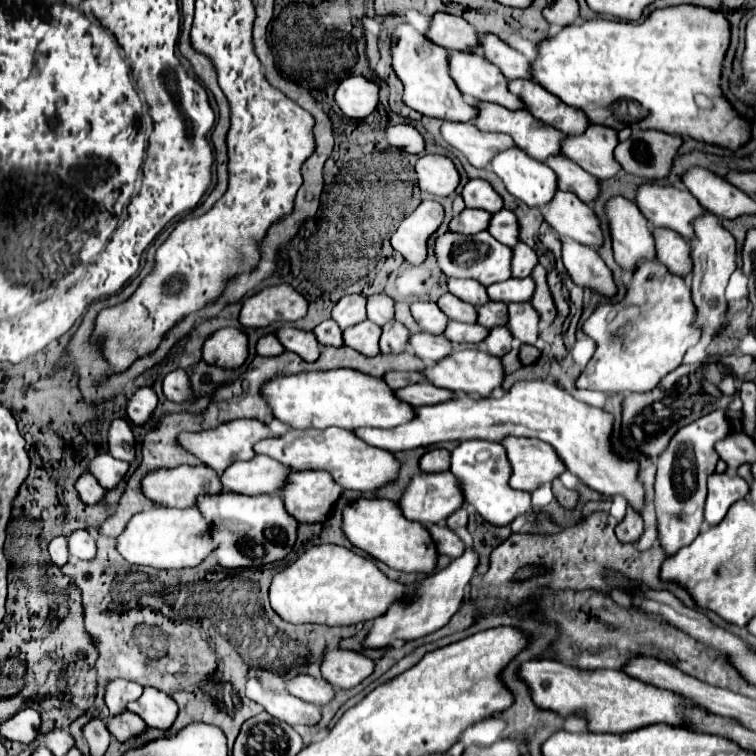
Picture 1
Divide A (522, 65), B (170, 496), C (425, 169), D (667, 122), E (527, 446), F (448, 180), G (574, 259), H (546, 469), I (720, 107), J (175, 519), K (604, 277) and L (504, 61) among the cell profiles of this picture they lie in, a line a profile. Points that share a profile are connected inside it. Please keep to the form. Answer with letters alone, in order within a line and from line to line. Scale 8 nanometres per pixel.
A L
B
C F
D I
E H
G K
J

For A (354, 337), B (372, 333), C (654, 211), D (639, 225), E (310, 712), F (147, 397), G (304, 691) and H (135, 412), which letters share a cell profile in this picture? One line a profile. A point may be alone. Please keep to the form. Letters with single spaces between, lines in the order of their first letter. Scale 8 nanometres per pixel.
A B
C
D
E
F H
G

